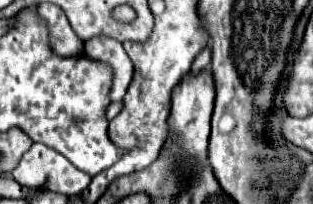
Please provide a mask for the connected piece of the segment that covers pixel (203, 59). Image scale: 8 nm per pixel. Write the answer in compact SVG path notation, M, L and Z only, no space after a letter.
M205 46L205 50L201 50L199 56L195 58L191 70L199 72L199 70L203 70L203 66L209 66L209 62L211 62L211 50L209 50L209 46Z

